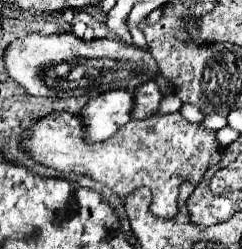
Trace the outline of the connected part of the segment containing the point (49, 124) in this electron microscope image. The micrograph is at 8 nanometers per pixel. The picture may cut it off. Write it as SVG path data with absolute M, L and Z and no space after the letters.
M69 112L49 114L27 130L21 144L39 164L61 172L89 176L111 188L121 198L147 186L153 192L153 214L164 219L172 219L178 213L179 186L183 182L191 182L193 186L201 184L205 172L223 156L217 132L187 122L179 112L147 120L131 120L113 138L97 144L85 144L81 132L83 124L79 116Z

